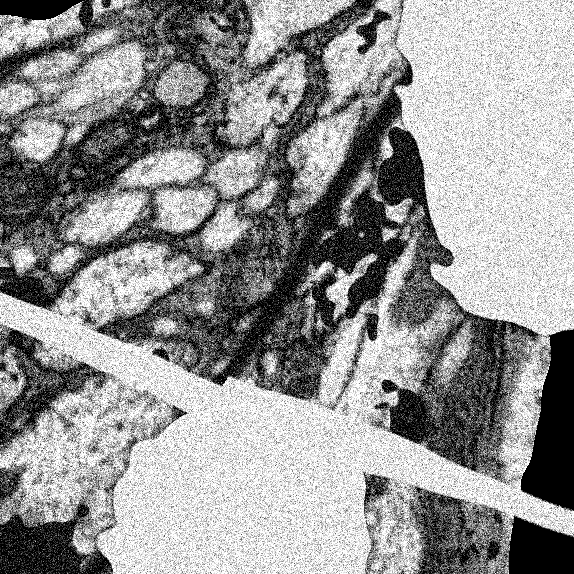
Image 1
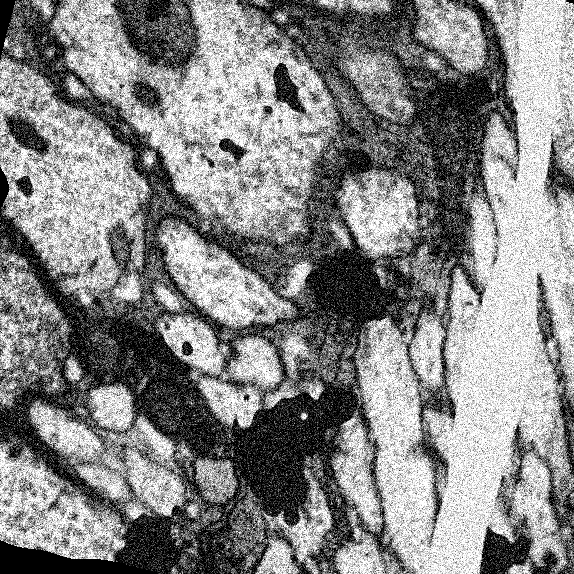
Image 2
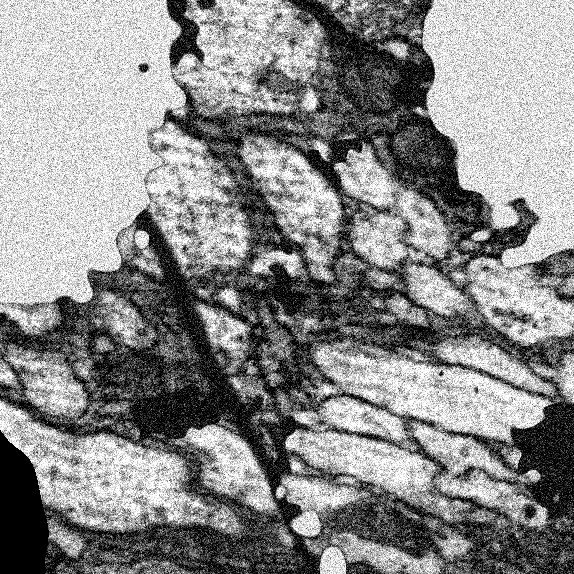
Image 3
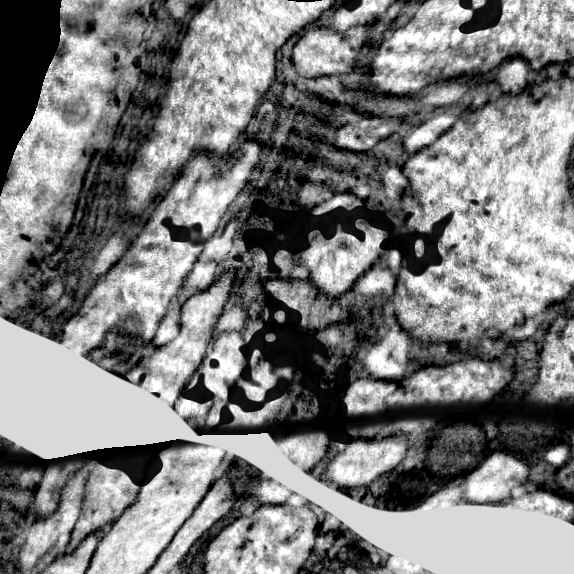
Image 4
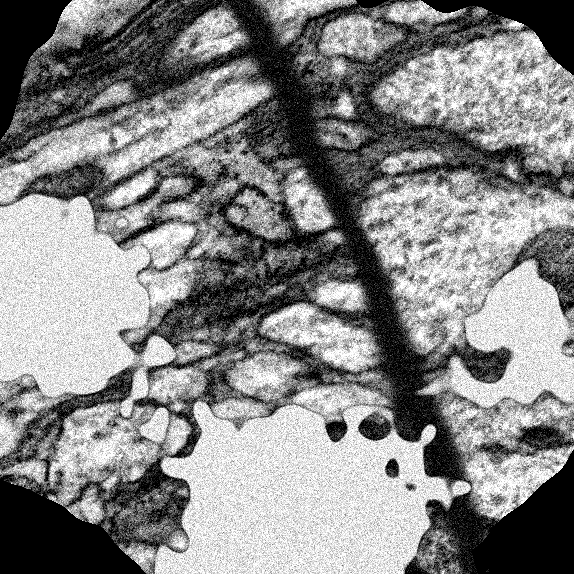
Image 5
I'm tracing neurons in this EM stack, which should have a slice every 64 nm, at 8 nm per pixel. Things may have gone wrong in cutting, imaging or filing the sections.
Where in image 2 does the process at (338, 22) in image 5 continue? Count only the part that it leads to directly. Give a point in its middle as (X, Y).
(448, 26)

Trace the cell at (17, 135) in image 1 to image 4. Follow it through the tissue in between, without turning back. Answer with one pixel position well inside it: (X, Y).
(491, 481)

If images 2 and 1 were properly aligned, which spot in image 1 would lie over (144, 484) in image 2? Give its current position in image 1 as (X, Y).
(105, 69)

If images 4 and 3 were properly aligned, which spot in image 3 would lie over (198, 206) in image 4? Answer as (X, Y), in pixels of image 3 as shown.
(250, 468)

